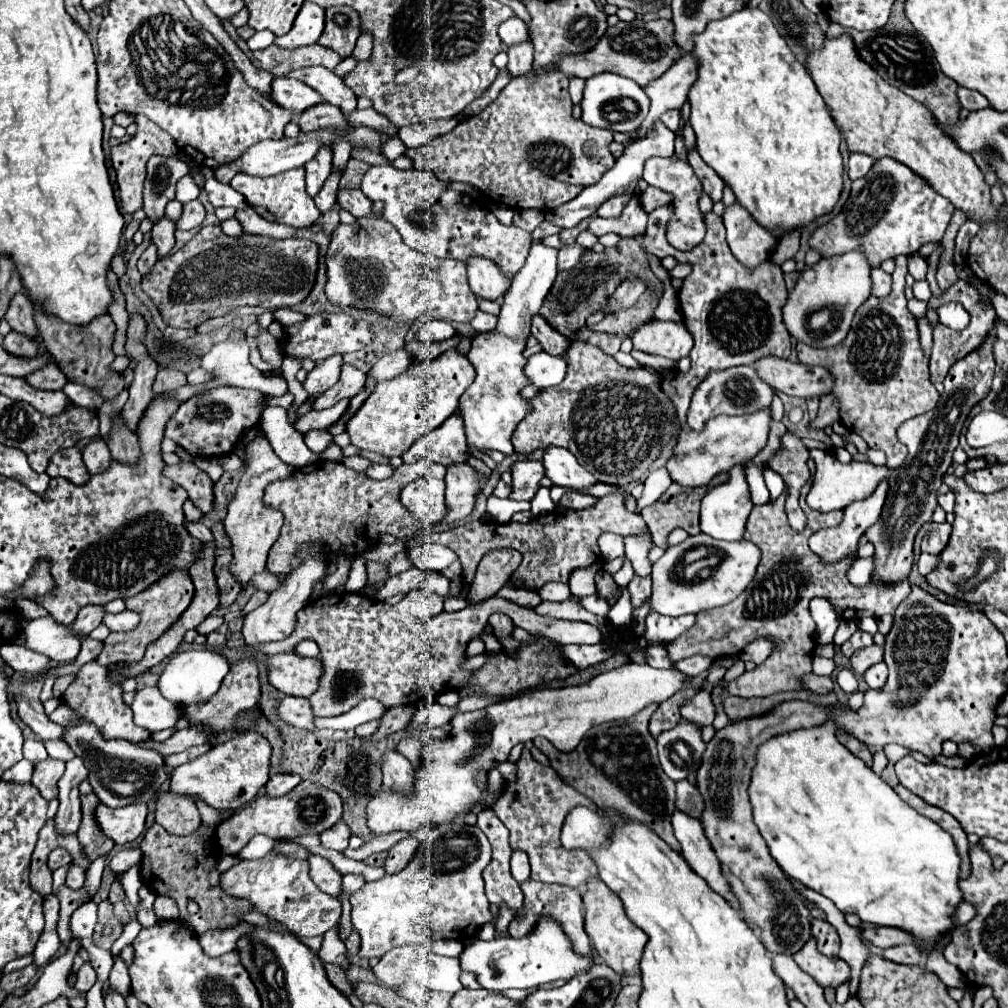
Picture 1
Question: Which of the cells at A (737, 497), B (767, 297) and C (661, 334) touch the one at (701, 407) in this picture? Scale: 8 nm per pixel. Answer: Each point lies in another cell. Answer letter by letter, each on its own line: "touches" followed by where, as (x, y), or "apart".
A: apart
B: touches (703, 380)
C: apart

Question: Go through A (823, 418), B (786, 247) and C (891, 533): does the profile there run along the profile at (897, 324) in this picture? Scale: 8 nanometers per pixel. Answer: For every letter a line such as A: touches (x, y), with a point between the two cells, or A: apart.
A: touches (838, 406)
B: apart
C: touches (904, 443)

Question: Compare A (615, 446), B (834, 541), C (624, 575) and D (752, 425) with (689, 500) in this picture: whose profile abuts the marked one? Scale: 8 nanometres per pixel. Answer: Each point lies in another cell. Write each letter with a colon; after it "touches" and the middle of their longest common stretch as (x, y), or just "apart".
A: apart
B: apart
C: apart
D: touches (688, 486)

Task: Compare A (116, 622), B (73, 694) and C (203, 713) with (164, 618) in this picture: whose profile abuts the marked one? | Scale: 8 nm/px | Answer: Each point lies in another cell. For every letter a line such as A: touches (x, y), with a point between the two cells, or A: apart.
A: touches (134, 627)
B: touches (103, 665)
C: apart

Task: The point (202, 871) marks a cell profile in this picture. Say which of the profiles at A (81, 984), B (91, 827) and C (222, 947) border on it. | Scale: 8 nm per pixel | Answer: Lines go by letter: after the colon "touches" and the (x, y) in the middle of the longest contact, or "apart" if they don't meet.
A: apart
B: apart
C: touches (220, 929)

